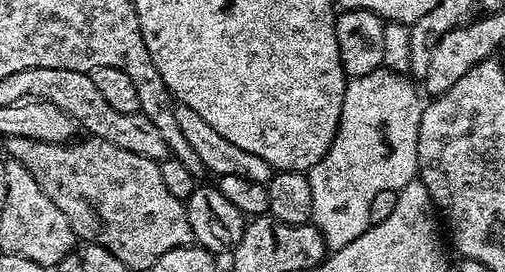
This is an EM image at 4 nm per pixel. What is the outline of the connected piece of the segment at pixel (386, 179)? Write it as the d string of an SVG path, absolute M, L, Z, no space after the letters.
M382 67L369 74L350 77L347 81L345 98L341 106L343 117L339 119L337 134L321 162L314 164L307 172L309 190L313 190L311 220L323 235L323 241L329 246L348 244L353 242L353 238L361 238L361 234L365 234L365 230L372 225L370 206L373 198L381 190L398 190L416 179L419 171L417 142L425 104L424 101L415 100L420 89L407 84L407 80L408 77L404 73L391 72Z

